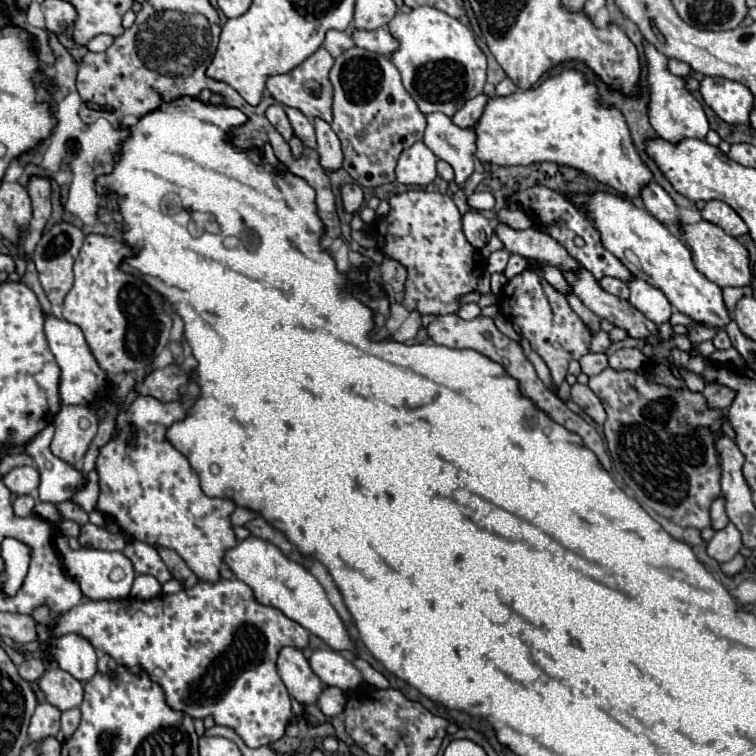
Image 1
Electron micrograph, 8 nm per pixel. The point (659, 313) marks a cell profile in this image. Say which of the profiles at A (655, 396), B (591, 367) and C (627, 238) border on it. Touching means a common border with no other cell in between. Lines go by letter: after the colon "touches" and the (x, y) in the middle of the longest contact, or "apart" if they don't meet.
A: apart
B: apart
C: touches (657, 289)

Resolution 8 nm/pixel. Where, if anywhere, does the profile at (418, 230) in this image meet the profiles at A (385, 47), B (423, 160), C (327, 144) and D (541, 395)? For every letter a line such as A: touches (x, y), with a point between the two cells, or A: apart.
A: apart
B: touches (416, 187)
C: apart
D: touches (445, 314)

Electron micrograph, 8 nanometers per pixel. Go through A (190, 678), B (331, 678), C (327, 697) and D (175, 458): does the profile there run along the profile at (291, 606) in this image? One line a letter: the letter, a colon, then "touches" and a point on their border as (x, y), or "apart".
A: touches (272, 605)
B: touches (333, 649)
C: apart
D: touches (227, 550)

